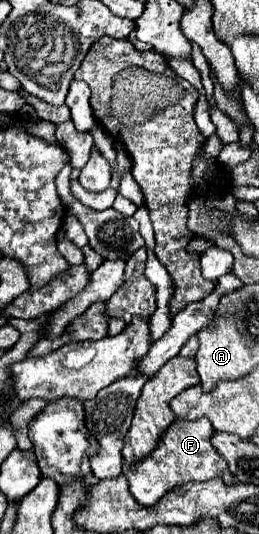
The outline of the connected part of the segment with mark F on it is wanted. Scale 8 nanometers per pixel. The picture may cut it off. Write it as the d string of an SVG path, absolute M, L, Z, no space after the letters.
M175 419L173 425L169 425L159 441L157 447L141 461L137 463L123 463L123 475L129 481L129 491L131 495L145 507L155 505L167 491L189 483L189 481L205 481L205 479L215 479L221 477L229 481L229 485L239 483L235 475L231 475L227 461L219 457L217 449L211 445L215 429L209 419L195 419L195 421L185 421L185 419Z

